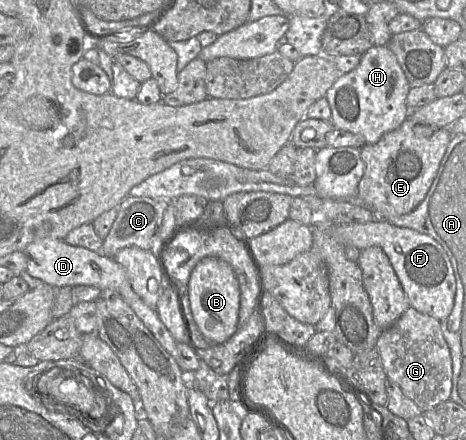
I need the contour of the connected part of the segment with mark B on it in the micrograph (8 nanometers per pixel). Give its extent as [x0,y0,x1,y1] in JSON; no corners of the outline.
[188,257,240,344]

